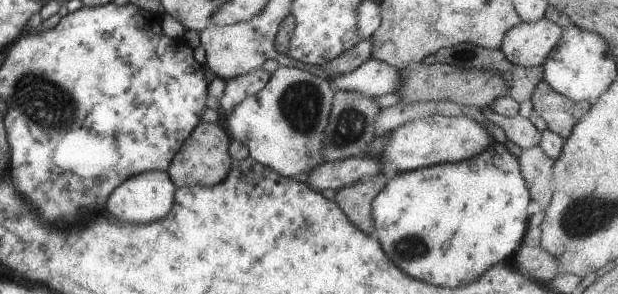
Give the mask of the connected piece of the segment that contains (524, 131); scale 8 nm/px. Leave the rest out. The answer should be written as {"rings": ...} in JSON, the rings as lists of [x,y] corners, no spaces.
{"rings":[[[491,107],[481,110],[486,119],[499,125],[505,131],[506,139],[519,145],[522,150],[531,149],[539,146],[542,138],[542,131],[539,131],[533,125],[533,122],[523,116],[515,116],[508,118],[501,114],[496,114]]]}

